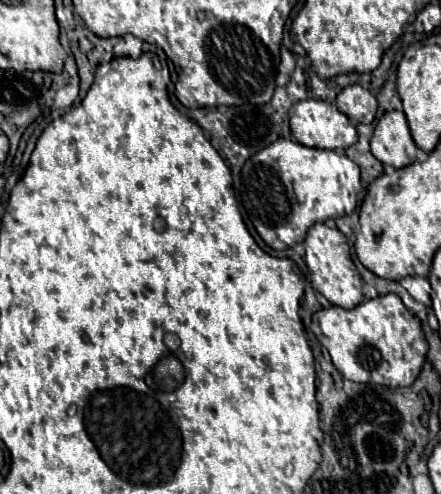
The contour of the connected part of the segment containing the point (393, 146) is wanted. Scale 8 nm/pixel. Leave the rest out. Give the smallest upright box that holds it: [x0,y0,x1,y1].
[370,111,416,169]

